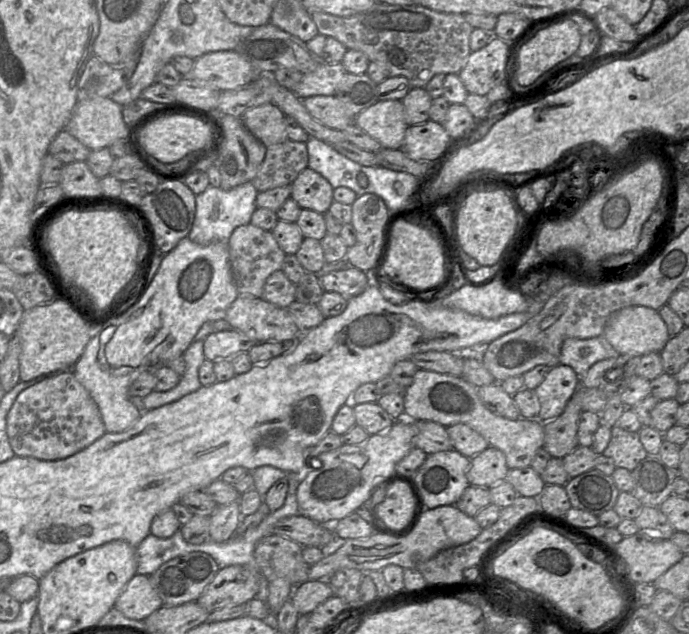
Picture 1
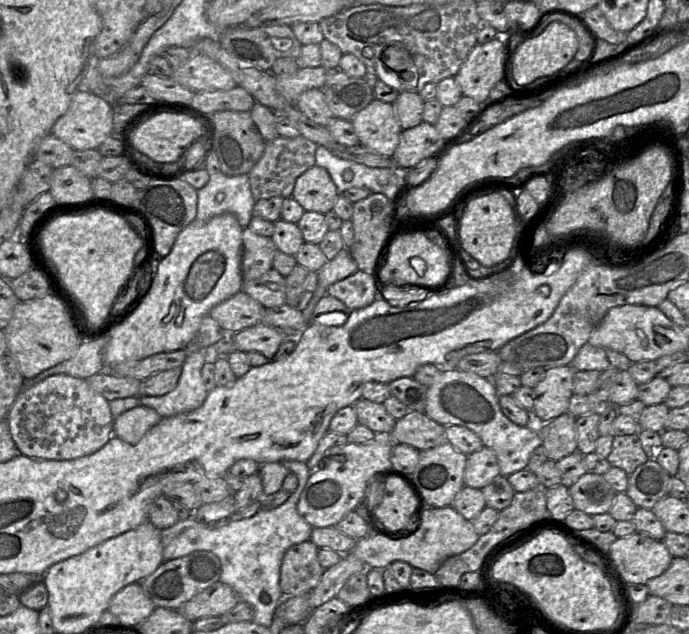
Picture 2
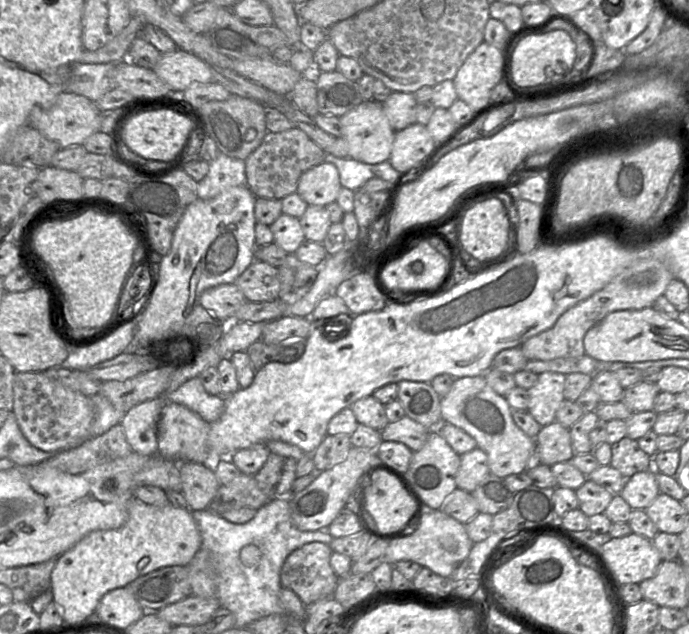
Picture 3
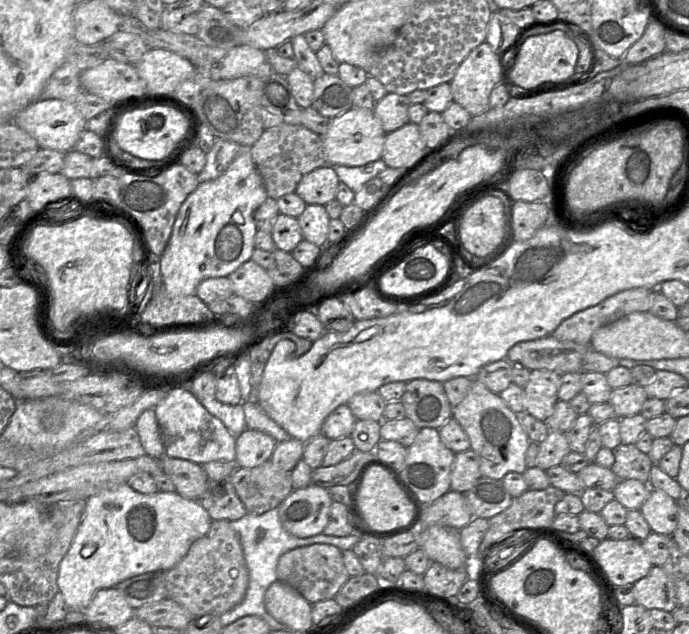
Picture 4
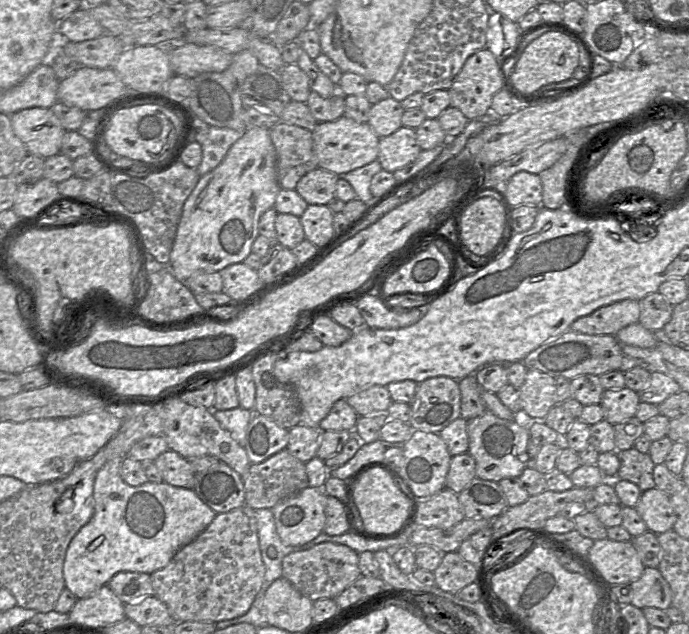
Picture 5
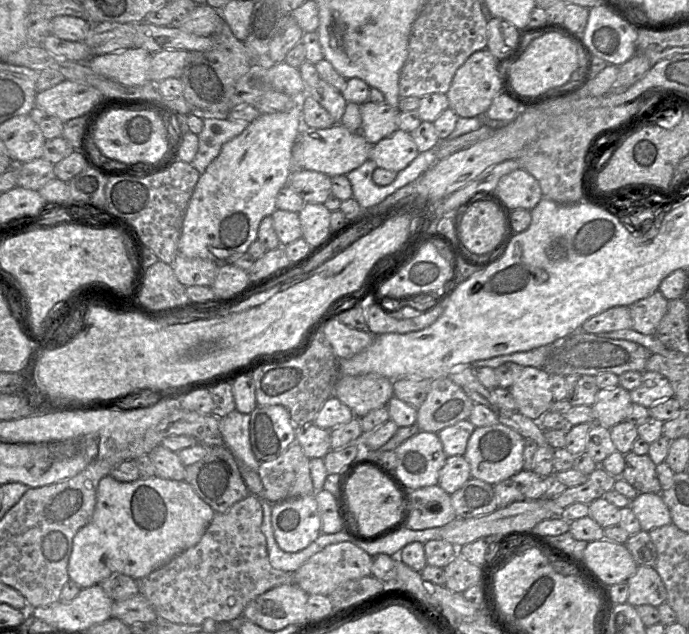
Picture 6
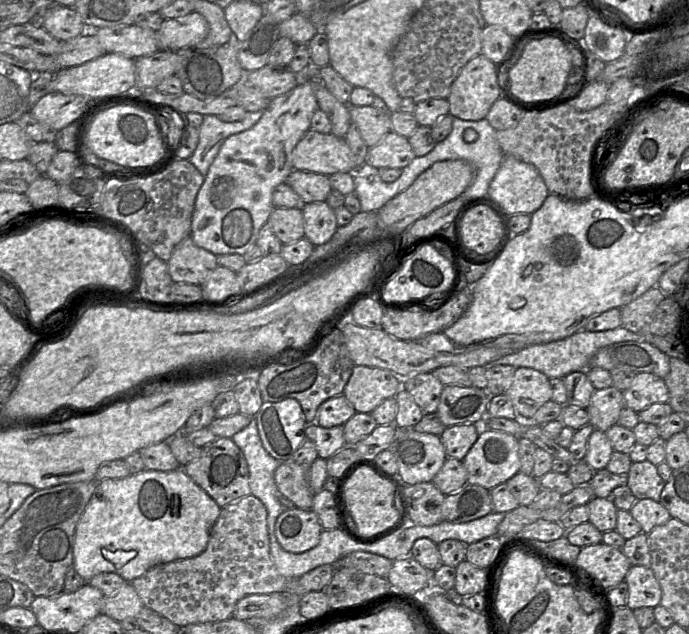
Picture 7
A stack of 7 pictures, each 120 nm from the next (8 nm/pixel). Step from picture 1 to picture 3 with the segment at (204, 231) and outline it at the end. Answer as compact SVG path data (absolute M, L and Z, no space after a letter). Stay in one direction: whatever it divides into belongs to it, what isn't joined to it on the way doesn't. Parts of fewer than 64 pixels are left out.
M219 152L218 157L212 163L209 163L208 174L200 182L198 182L198 198L202 200L212 199L219 195L222 191L233 186L247 186L245 160L230 158Z

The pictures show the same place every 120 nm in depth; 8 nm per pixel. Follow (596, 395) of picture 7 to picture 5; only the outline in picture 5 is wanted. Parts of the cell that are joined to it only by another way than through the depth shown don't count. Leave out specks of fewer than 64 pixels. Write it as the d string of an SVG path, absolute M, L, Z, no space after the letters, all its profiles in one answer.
M627 387L604 390L600 401L604 420L612 425L635 417L639 403L638 392Z

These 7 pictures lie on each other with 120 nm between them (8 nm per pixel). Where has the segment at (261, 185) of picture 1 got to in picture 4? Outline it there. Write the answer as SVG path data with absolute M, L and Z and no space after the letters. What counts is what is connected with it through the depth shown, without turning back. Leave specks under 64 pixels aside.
M282 123L277 127L266 129L258 141L251 146L250 153L268 197L275 200L295 192L306 174L326 165L322 137L302 124Z

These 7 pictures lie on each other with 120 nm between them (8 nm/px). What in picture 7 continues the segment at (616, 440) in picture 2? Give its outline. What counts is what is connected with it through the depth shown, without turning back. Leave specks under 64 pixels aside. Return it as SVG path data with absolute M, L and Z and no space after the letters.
M645 460L631 463L626 485L636 499L660 501L665 482L659 476L657 466Z

